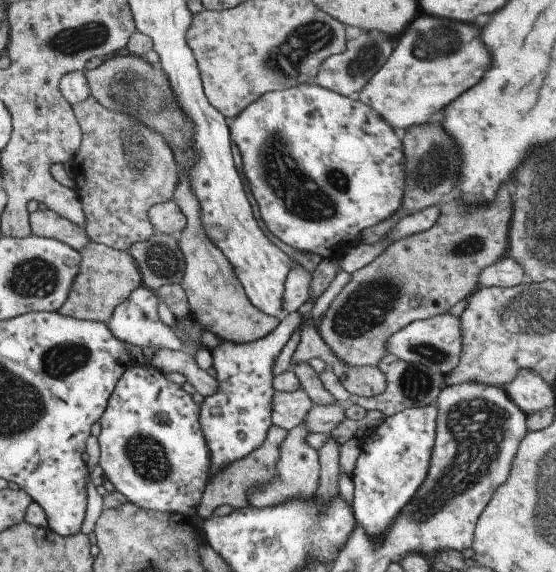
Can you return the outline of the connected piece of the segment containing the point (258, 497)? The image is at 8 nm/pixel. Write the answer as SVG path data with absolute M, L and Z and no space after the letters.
M305 420L296 426L282 444L282 455L278 464L278 476L267 485L258 487L249 497L251 506L256 509L264 509L275 505L282 505L289 501L295 501L306 497L309 499L316 494L320 487L320 452L313 448L307 438L309 438L310 428Z

